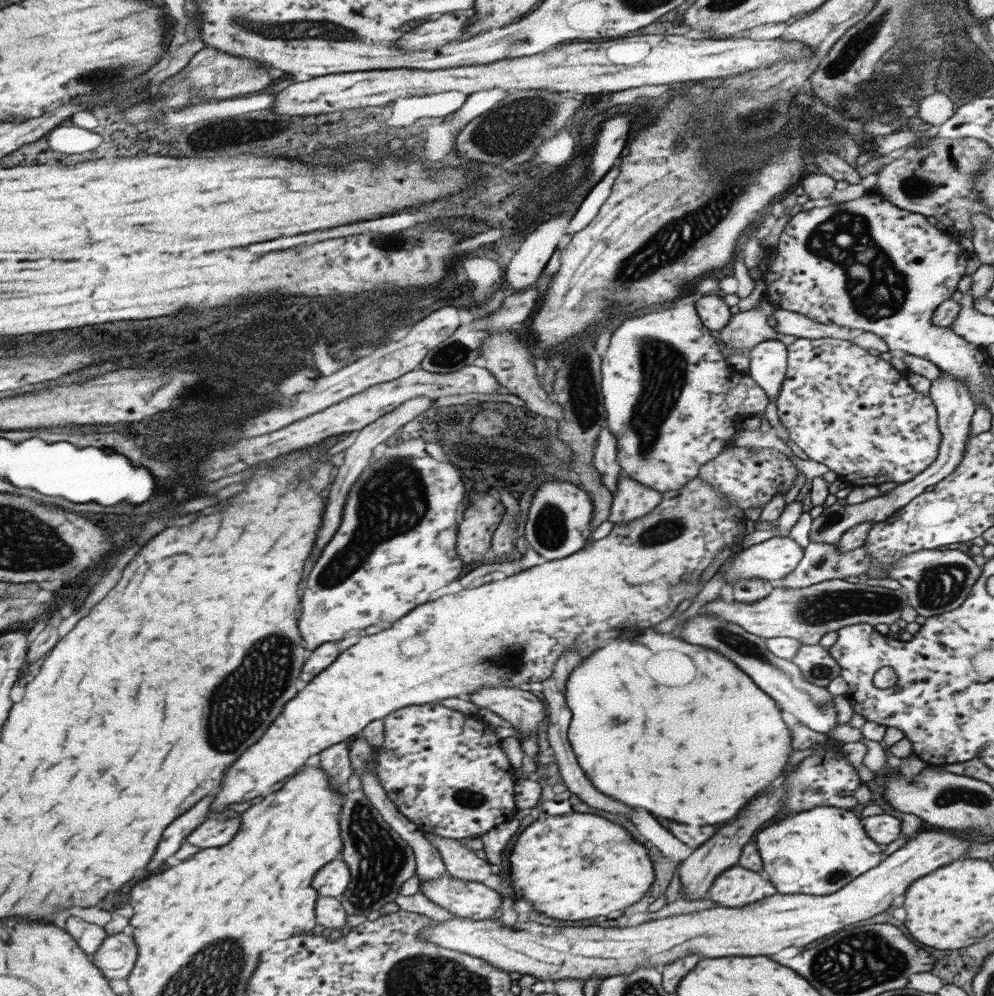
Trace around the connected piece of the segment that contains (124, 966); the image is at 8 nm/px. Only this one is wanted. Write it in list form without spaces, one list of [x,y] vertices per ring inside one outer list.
[[[122,932],[106,936],[93,953],[92,963],[108,980],[126,978],[136,959],[136,946],[132,937]]]

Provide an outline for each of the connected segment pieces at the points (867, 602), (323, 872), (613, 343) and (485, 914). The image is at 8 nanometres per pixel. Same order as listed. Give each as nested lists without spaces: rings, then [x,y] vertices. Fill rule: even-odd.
[[[833,578],[801,588],[772,588],[763,598],[750,603],[716,597],[703,604],[699,612],[736,624],[759,638],[789,637],[798,640],[801,645],[814,645],[826,632],[837,632],[845,625],[893,624],[907,604],[906,592],[902,588],[891,590]]]
[[[333,859],[313,875],[310,886],[316,890],[316,894],[339,898],[349,881],[347,865],[342,860]]]
[[[685,304],[685,306],[680,308],[668,308],[663,310],[663,312],[653,312],[653,314],[629,318],[629,320],[619,322],[612,331],[609,342],[607,342],[607,350],[605,350],[603,358],[600,359],[600,391],[606,414],[605,427],[615,437],[618,465],[625,475],[647,488],[660,492],[660,494],[669,489],[678,489],[682,484],[697,476],[699,467],[715,458],[723,450],[733,433],[738,434],[743,430],[742,423],[744,419],[753,415],[763,414],[769,402],[764,390],[757,386],[748,374],[737,373],[729,369],[720,353],[719,343],[711,336],[709,331],[697,317],[693,304]]]
[[[447,873],[421,882],[419,892],[433,904],[449,911],[452,916],[471,920],[496,917],[502,902],[499,892],[482,883],[459,880]]]

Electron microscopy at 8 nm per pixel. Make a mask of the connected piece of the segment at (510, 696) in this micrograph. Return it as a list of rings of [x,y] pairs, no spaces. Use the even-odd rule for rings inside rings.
[[[482,686],[477,688],[475,692],[472,692],[466,698],[469,702],[478,706],[478,708],[487,708],[497,714],[499,718],[502,718],[504,722],[510,724],[518,734],[521,734],[522,741],[529,738],[532,734],[536,736],[537,726],[539,722],[545,718],[543,713],[543,703],[528,691],[523,691],[519,687],[515,686]]]

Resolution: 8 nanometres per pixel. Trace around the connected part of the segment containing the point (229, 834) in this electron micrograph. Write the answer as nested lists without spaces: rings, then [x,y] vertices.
[[[227,813],[208,817],[185,838],[185,842],[200,849],[221,846],[227,844],[237,833],[239,824],[239,814]]]

